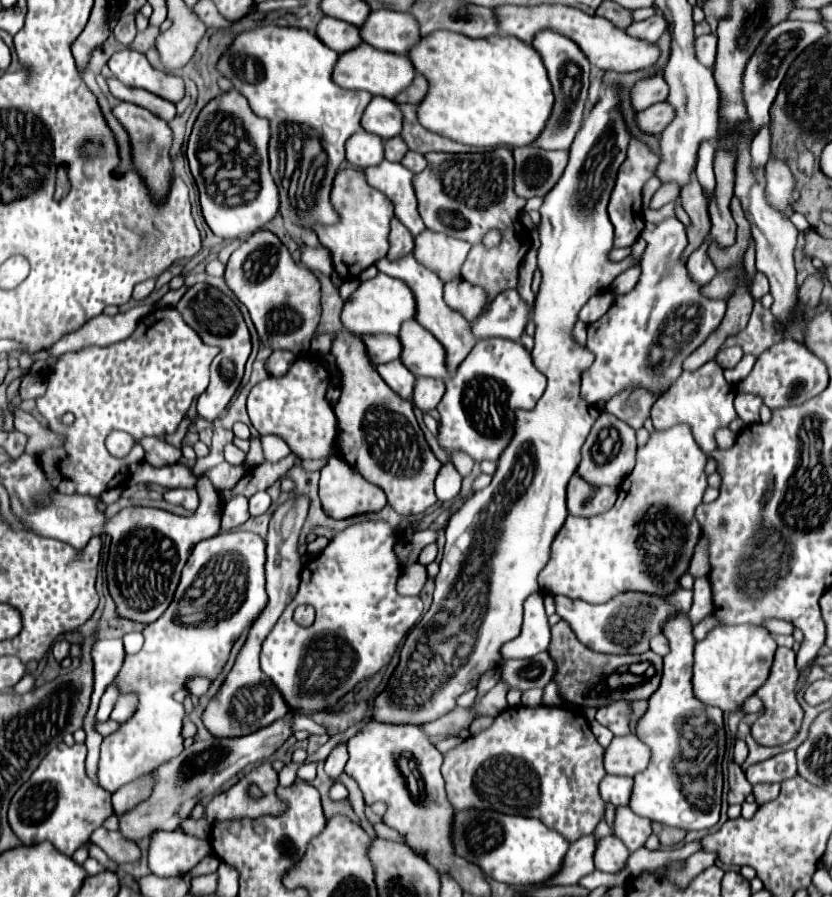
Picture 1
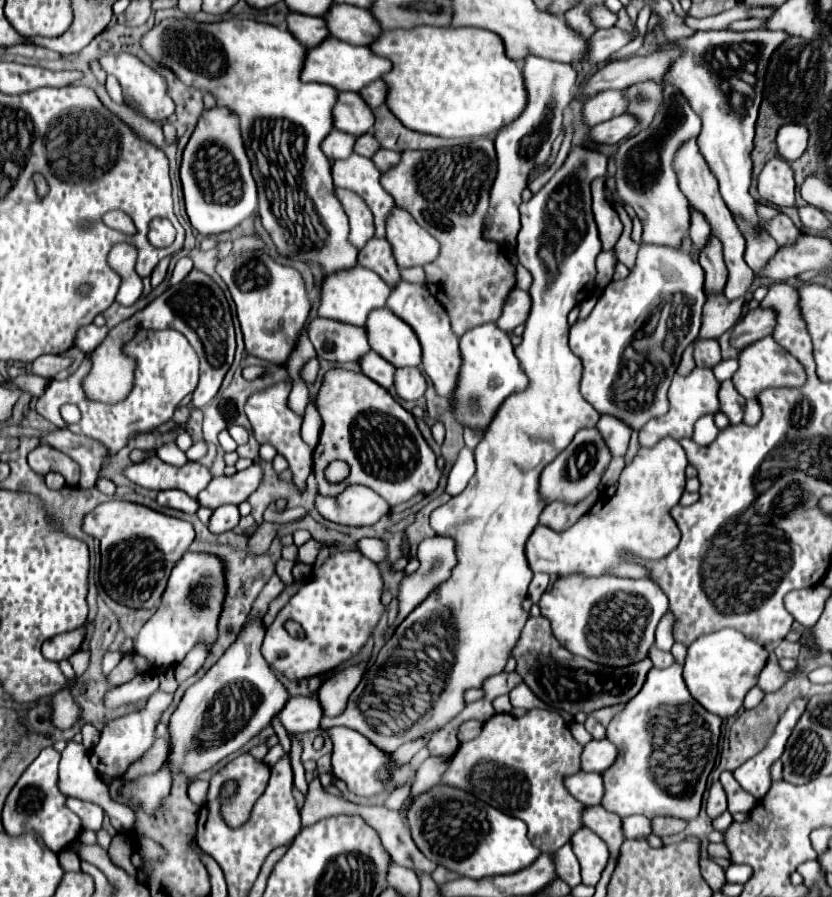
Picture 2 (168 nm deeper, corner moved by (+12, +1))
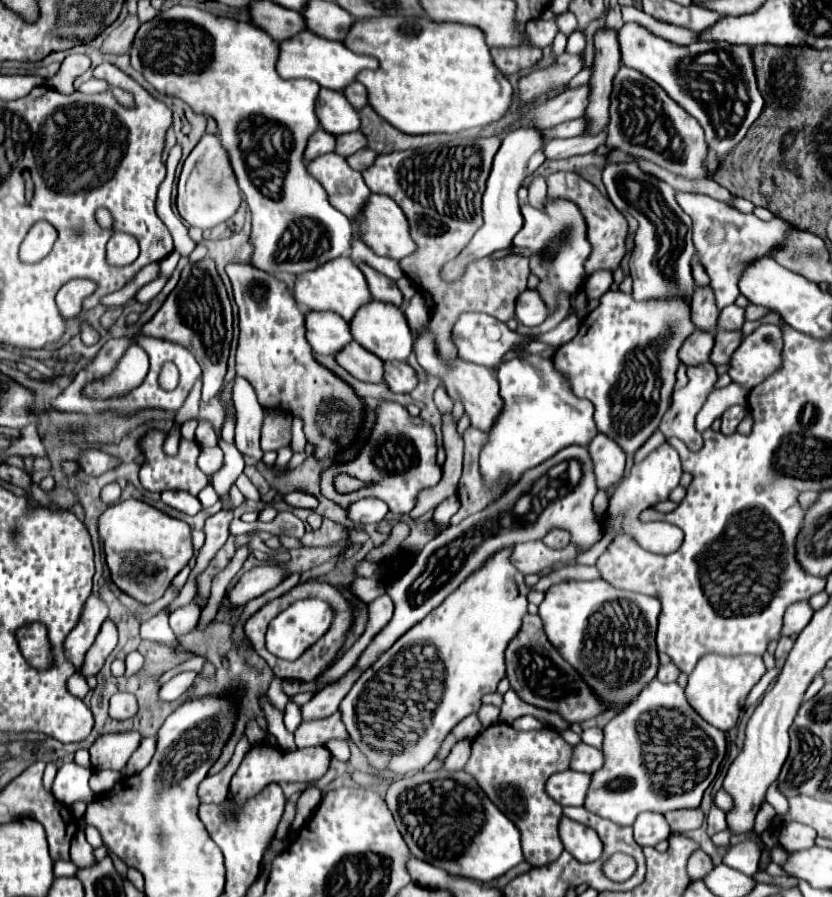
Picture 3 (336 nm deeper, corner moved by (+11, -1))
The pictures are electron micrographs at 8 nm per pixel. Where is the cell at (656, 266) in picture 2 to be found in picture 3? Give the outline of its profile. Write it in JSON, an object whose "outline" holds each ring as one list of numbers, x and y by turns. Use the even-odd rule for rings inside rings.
{"outline":[[610,290,600,298,598,308,582,320,578,334,558,348,554,362,570,378,574,394,594,404,598,432,614,438,626,454,634,454,652,436,670,406,676,368,680,364,678,350,694,330,688,298,652,298,638,302,632,292],[658,338,664,338,664,348,658,354,658,386,642,386,642,380,626,368,626,362,634,348,652,346]]}

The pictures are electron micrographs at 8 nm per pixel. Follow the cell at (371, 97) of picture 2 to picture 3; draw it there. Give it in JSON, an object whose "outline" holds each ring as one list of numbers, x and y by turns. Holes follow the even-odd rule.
{"outline":[[360,82,350,84,350,86,344,90,344,96,348,98,348,102,350,102,356,110,362,110,362,106,368,106,368,90,366,90]]}

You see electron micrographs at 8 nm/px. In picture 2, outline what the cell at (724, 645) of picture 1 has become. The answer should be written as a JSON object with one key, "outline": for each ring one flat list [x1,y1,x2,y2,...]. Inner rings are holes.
{"outline":[[725,628,709,636,701,636,689,646,683,666,683,678,691,696,705,710,717,714,719,718,729,718,741,710,745,694,757,684,759,672,763,670,767,656,769,654,763,646,741,636,741,632,733,628]]}

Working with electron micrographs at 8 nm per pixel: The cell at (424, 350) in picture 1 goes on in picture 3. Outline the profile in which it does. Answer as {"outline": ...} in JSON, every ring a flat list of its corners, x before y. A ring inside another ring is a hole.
{"outline":[[370,300,370,304,362,306,358,310,358,314,354,314,354,318,350,322,350,330,352,330,354,340,360,346,364,346,368,352,376,354,384,362,392,362,392,360,404,362,412,354,412,330,406,322,404,312,394,304]]}

